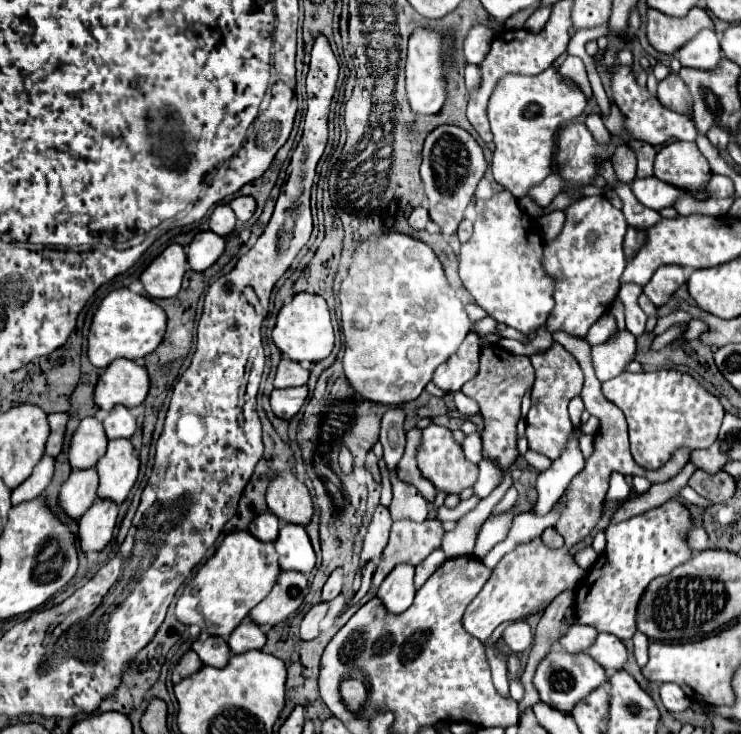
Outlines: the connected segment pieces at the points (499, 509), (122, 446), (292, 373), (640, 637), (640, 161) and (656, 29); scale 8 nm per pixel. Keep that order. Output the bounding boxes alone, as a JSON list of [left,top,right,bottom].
[[493,486,517,514],[95,438,139,506],[275,356,309,388],[633,632,649,668],[631,142,657,178],[647,8,713,54]]

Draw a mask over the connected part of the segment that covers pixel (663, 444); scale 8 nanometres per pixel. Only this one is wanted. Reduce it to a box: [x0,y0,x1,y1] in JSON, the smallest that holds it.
[603,370,723,470]

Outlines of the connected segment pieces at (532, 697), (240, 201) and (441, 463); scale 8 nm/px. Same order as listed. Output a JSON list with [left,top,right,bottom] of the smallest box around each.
[[519,592,573,714],[229,196,255,222],[417,426,477,494]]

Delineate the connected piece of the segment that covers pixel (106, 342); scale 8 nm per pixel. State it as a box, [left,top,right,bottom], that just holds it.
[87,288,167,368]

